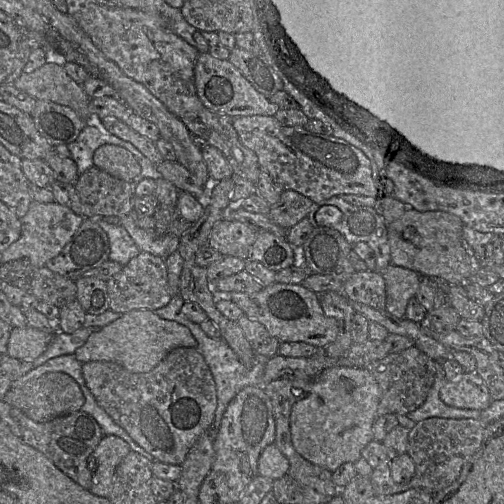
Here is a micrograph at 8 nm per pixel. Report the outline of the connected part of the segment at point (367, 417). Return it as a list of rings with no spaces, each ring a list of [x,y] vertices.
[[[333,366],[324,369],[317,376],[313,378],[312,390],[307,397],[296,402],[290,414],[290,432],[291,439],[296,451],[311,463],[318,465],[322,468],[334,472],[338,467],[346,462],[356,462],[363,456],[365,446],[374,439],[373,426],[378,417],[378,406],[382,399],[382,391],[380,385],[374,375],[365,367],[349,367],[349,366]]]

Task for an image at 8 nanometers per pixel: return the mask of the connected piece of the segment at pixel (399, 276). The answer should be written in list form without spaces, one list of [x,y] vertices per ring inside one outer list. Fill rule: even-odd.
[[[392,264],[382,274],[387,288],[386,311],[398,318],[405,317],[409,302],[416,297],[422,276]]]

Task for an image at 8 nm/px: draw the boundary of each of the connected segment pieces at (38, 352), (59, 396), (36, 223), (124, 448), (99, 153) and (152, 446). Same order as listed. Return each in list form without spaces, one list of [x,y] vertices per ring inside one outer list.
[[[13,327],[8,341],[8,355],[13,358],[34,360],[40,357],[49,347],[55,333],[38,328]]]
[[[48,372],[22,387],[11,388],[1,401],[19,408],[36,422],[46,423],[58,417],[83,411],[85,397],[79,384],[71,376],[64,372]]]
[[[33,201],[28,213],[21,218],[21,236],[4,252],[3,263],[22,259],[27,260],[35,268],[45,267],[46,263],[58,256],[72,240],[84,220],[82,215],[55,201],[51,203]]]
[[[107,435],[93,453],[94,472],[90,491],[96,496],[109,498],[117,467],[133,450],[118,436]]]
[[[114,144],[100,146],[93,154],[93,164],[129,183],[141,173],[139,160],[126,148]]]
[[[179,347],[147,373],[132,373],[114,362],[94,361],[82,366],[86,386],[114,422],[160,462],[181,465],[189,451],[210,427],[217,407],[216,385],[204,357],[193,347]]]

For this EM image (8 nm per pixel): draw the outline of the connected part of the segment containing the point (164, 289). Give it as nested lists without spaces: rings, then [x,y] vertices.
[[[140,252],[122,269],[106,280],[109,295],[109,310],[120,314],[132,310],[151,310],[165,307],[173,295],[168,284],[168,273],[165,260],[147,252]]]

